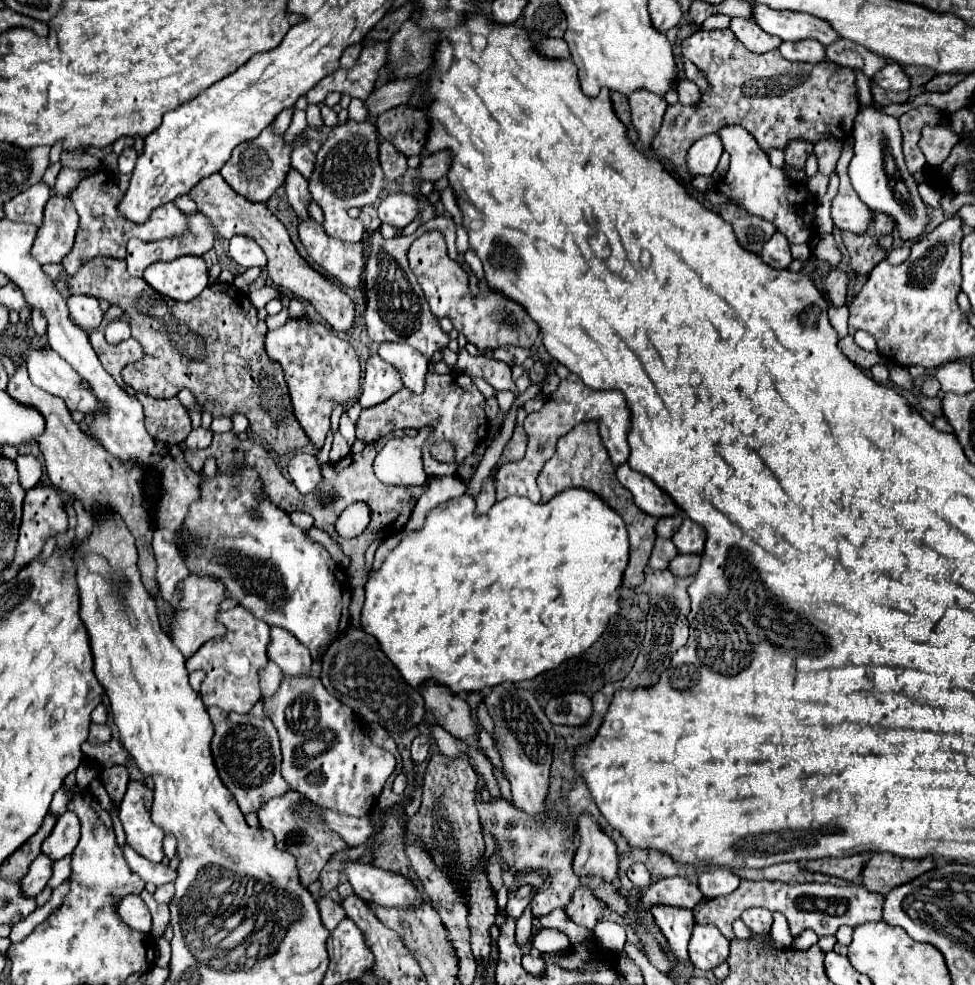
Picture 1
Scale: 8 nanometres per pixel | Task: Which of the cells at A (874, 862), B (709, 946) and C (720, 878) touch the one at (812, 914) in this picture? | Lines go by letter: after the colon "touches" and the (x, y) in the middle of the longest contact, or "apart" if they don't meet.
A: touches (871, 891)
B: touches (717, 928)
C: touches (725, 894)

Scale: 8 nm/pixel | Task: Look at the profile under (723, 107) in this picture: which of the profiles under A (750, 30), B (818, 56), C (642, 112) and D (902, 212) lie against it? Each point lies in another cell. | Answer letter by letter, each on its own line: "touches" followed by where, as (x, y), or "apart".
A: touches (747, 47)
B: touches (798, 62)
C: touches (659, 127)
D: touches (853, 120)

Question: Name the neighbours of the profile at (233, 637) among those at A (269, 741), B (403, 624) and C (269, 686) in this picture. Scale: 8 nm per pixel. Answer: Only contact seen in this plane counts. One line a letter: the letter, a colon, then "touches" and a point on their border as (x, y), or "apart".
A: touches (233, 711)
B: apart
C: touches (260, 679)

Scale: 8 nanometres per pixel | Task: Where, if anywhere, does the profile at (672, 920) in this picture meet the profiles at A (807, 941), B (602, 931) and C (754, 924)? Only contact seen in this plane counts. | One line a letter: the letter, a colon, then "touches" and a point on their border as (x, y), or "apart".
A: apart
B: apart
C: apart

